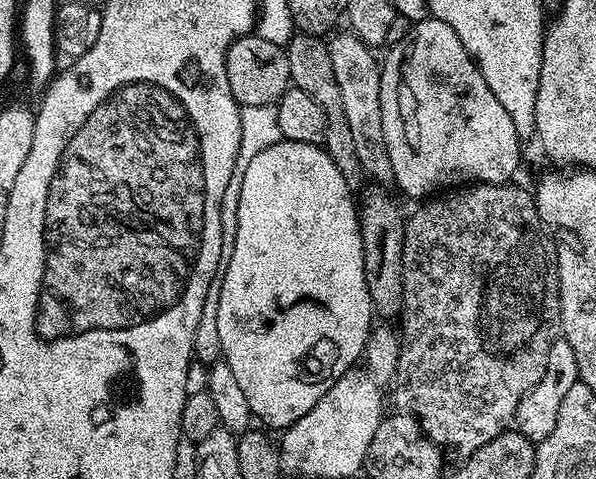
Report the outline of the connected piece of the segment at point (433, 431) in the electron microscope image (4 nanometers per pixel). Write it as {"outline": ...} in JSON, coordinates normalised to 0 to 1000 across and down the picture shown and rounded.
{"outline":[[[866,380],[851,382],[795,382],[792,386],[775,388],[772,395],[755,397],[752,403],[735,405],[732,411],[721,413],[718,420],[708,422],[706,432],[691,451],[690,447],[680,461],[680,493],[676,495],[676,620],[673,622],[673,653],[669,660],[669,706],[673,724],[673,743],[668,747],[668,766],[661,779],[656,816],[659,816],[659,833],[668,841],[674,860],[685,862],[695,877],[705,881],[706,898],[715,916],[733,927],[742,937],[762,942],[772,954],[784,954],[790,946],[797,946],[797,937],[804,937],[810,929],[817,929],[817,921],[824,921],[831,912],[837,912],[837,904],[844,904],[859,885],[864,854],[871,854],[871,837],[878,837],[881,823],[898,804],[904,804],[904,795],[911,787],[911,779],[918,770],[918,745],[924,737],[924,720],[938,704],[941,689],[941,614],[938,612],[938,578],[935,576],[935,516],[928,509],[926,497],[918,489],[914,474],[904,461],[904,445],[901,443],[901,418],[893,405],[888,407],[874,390],[866,390]]]}

